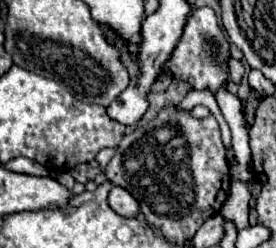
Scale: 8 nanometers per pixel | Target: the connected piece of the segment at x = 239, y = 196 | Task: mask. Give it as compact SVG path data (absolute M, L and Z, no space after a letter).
M232 179L228 201L220 209L220 213L222 213L224 219L234 223L236 231L250 227L250 223L248 223L248 203L250 203L250 191L248 191L246 183L240 181L240 179Z

